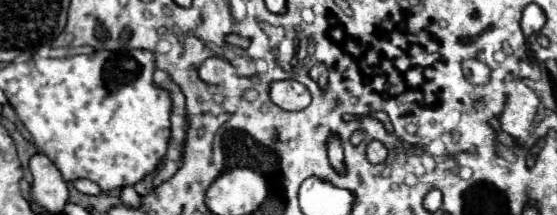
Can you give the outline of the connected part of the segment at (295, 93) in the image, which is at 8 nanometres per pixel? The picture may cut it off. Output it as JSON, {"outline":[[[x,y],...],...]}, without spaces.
{"outline":[[[296,79],[274,81],[270,83],[270,99],[286,111],[300,111],[310,105],[310,91]]]}

